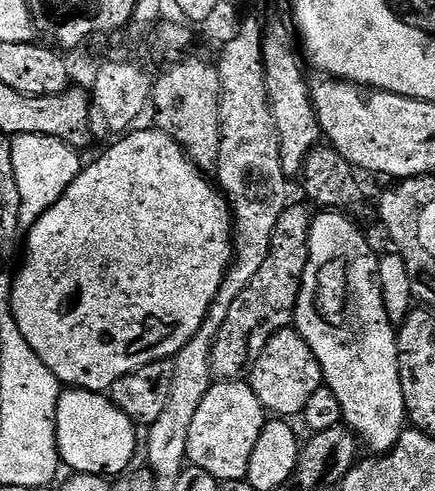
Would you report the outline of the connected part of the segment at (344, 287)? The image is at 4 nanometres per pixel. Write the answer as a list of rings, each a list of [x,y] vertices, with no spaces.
[[[335,208],[323,213],[327,214],[316,213],[311,223],[311,235],[307,241],[307,267],[299,289],[293,326],[317,356],[323,369],[323,381],[333,396],[337,396],[343,409],[343,422],[355,431],[366,449],[367,446],[371,449],[372,455],[382,456],[395,447],[409,419],[401,388],[397,326],[385,312],[381,258],[378,253],[375,255],[370,240],[350,218],[350,213]]]

